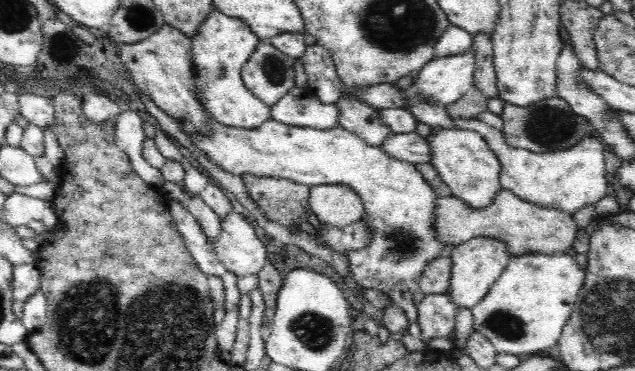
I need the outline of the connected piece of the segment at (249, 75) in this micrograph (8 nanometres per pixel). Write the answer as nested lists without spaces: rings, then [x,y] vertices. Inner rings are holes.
[[[268,40],[260,41],[242,67],[241,76],[257,99],[270,107],[295,86],[294,60]]]

